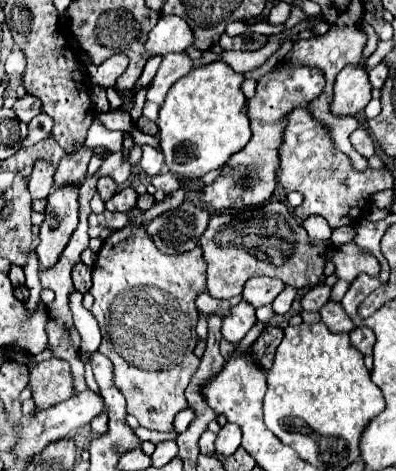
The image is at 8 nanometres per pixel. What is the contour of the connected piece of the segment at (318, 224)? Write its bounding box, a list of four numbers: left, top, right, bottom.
[302,216,332,244]

